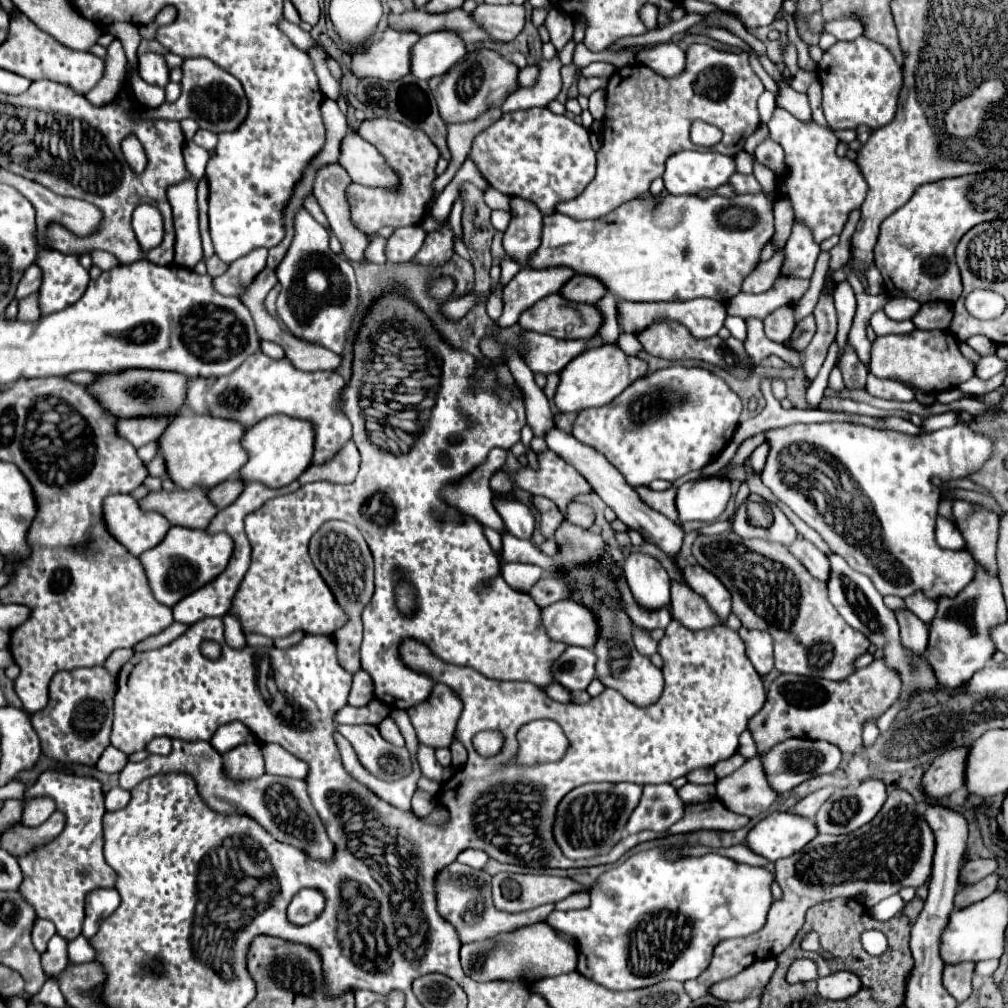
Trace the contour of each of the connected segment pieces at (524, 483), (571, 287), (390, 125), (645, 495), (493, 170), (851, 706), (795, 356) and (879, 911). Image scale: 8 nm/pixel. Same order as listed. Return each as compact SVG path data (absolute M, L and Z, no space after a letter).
M542 451L542 453L538 453L538 461L540 461L540 469L538 471L534 471L530 467L524 467L522 471L512 473L512 475L508 475L504 471L496 471L492 475L492 479L490 479L492 491L512 491L514 487L520 487L524 491L530 491L532 495L540 495L540 497L552 499L560 507L560 511L566 511L568 503L576 495L580 495L580 493L592 493L592 487L588 485L588 481L570 463L566 463L564 459L560 459L554 451Z
M574 275L560 291L560 295L564 295L564 299L574 301L574 303L596 303L600 297L604 297L606 287L594 279L594 277L586 277L586 275Z
M384 117L362 121L358 135L368 143L372 143L386 159L388 167L396 171L398 185L388 189L388 187L364 187L352 183L352 187L348 187L352 221L366 235L377 233L382 227L398 229L398 227L418 225L424 219L424 215L428 215L428 207L432 203L432 193L434 193L432 183L436 179L436 161L440 157L436 145L430 141L428 135L424 135L424 131L406 127L400 121L392 121Z
M702 469L698 471L691 471L690 473L684 475L680 479L677 479L670 489L666 489L666 491L654 491L654 489L650 489L650 487L646 487L646 485L638 485L638 487L634 487L636 489L636 493L640 495L640 499L646 503L646 505L650 505L652 509L656 509L656 511L660 511L662 515L666 515L668 519L672 519L674 523L678 523L680 525L680 521L678 521L678 517L676 517L676 505L674 505L674 497L676 497L677 490L684 483L690 480L697 480L701 477Z
M538 107L504 113L474 139L470 157L494 189L530 199L544 215L552 215L556 203L574 199L596 171L596 153L590 145L588 129L566 115L554 115Z
M882 659L854 671L842 681L828 681L802 675L780 675L768 691L764 707L748 721L748 731L756 741L758 753L766 755L774 743L784 739L822 739L836 745L844 755L852 755L862 747L864 723L876 721L900 695L900 679L884 667Z
M748 317L746 319L748 325L748 335L746 335L746 351L752 355L754 363L760 363L764 357L768 355L778 355L784 361L792 363L794 367L802 367L802 355L796 351L788 351L788 347L784 347L782 343L774 343L764 335L764 327L762 321L756 317Z
M896 893L896 895L892 895L892 897L888 897L888 899L884 899L884 901L880 901L876 907L872 907L870 909L870 913L872 913L872 917L874 919L880 919L880 921L888 921L888 919L892 919L892 917L896 917L896 915L900 915L900 911L904 911L904 907L906 907L908 903Z

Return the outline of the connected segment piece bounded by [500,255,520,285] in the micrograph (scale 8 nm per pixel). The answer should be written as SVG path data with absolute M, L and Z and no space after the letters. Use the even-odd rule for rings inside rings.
M508 255L502 259L500 267L502 267L502 285L506 285L508 279L512 279L520 271L520 263L516 263L514 259L508 259Z

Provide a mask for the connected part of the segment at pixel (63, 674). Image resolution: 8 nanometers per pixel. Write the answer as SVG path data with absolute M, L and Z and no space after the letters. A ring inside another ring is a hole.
M104 667L58 671L50 681L48 705L32 715L32 727L40 737L42 751L60 763L96 765L104 747L110 745L114 679Z

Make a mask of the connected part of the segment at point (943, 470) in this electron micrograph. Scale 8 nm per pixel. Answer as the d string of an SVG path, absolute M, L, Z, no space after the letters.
M796 423L796 425L788 425L782 429L772 429L768 433L768 441L770 441L770 455L766 459L764 471L762 471L762 483L780 499L784 501L802 521L806 521L814 531L818 531L824 541L834 549L834 553L842 555L846 559L846 563L868 575L874 583L874 587L882 593L882 595L898 595L898 597L908 597L910 593L914 593L916 589L922 589L930 599L938 599L942 595L954 597L958 591L962 591L974 577L974 557L968 551L944 551L936 545L934 539L934 527L936 527L936 509L940 503L940 493L942 487L934 485L934 479L940 481L952 481L952 479L964 479L970 477L974 473L978 473L984 463L992 457L994 451L994 439L982 433L972 431L968 425L958 423L956 427L948 427L948 429L940 429L940 431L932 431L932 433L924 433L924 435L906 435L906 433L898 433L898 431L882 431L882 429L872 429L866 425L854 425L854 423Z

